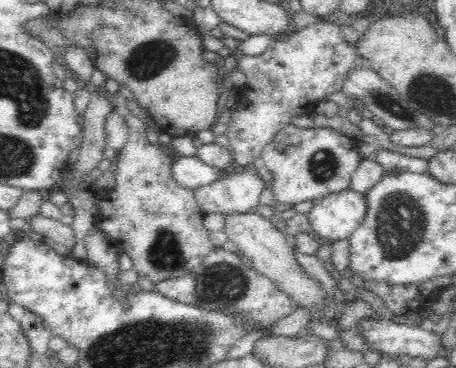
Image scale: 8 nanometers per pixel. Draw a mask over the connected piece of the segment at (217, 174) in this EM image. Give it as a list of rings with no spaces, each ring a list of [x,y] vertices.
[[[178,157],[173,164],[173,176],[176,182],[189,189],[205,185],[222,178],[227,169],[218,169],[196,157]]]

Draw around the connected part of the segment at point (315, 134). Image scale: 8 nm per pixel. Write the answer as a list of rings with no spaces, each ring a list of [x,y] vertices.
[[[288,123],[263,148],[260,161],[276,175],[276,180],[271,183],[274,196],[281,203],[294,205],[348,189],[352,176],[364,160],[358,149],[359,142],[360,138],[350,138],[350,135],[328,126],[300,128]]]

